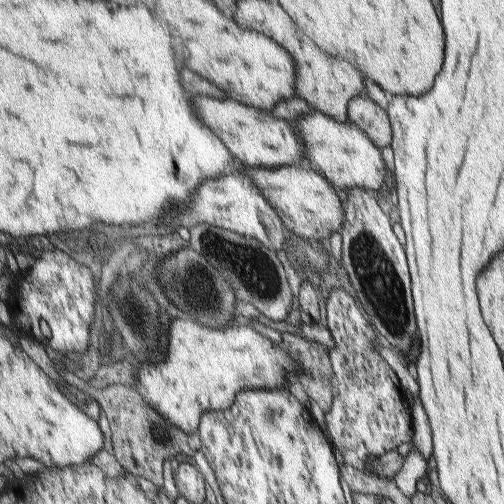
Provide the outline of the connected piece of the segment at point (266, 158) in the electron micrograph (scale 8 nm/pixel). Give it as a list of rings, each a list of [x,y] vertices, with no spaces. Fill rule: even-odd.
[[[192,95],[193,107],[198,118],[230,149],[235,161],[247,167],[280,168],[304,164],[304,144],[298,138],[292,123],[274,118],[262,110],[238,104],[236,100]]]

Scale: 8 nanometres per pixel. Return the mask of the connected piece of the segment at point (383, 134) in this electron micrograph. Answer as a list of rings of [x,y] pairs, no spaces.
[[[366,94],[354,98],[349,103],[348,118],[350,122],[360,126],[366,132],[366,136],[374,141],[376,148],[391,146],[392,134],[389,116]]]

